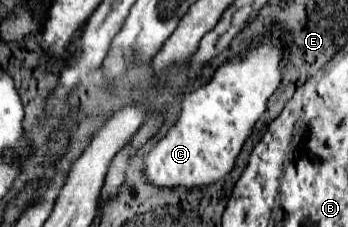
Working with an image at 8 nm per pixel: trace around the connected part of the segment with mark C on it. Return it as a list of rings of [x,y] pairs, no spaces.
[[[260,41],[254,49],[248,51],[244,59],[228,61],[216,71],[216,75],[206,85],[188,93],[182,101],[182,115],[180,115],[178,125],[174,125],[168,131],[168,135],[160,139],[154,149],[150,149],[146,157],[148,181],[154,185],[164,185],[164,187],[184,185],[192,189],[196,185],[214,183],[228,174],[234,167],[234,159],[240,153],[242,143],[252,131],[252,125],[262,117],[268,97],[276,91],[280,83],[280,59],[282,59],[282,53],[276,41]]]

